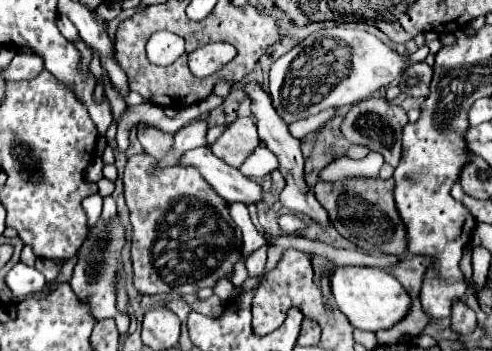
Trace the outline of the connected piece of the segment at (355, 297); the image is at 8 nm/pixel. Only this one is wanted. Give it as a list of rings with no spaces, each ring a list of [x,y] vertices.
[[[336,267],[330,277],[330,289],[336,307],[348,317],[350,325],[360,331],[390,329],[404,319],[412,307],[412,299],[396,277],[378,267]]]

